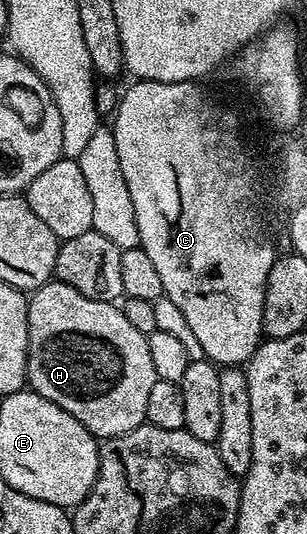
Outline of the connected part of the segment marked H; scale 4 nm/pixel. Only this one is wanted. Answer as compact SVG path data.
M52 279L50 282L43 284L40 288L36 288L30 293L27 301L27 325L29 326L27 384L30 391L37 393L41 398L45 398L57 406L61 406L61 410L65 410L73 418L77 418L77 422L81 422L81 426L85 426L85 430L89 430L92 436L98 438L100 441L112 440L113 437L120 436L121 434L129 434L129 430L140 428L145 423L147 418L145 406L149 402L149 393L152 392L153 382L157 377L153 370L151 355L149 355L147 337L141 334L141 330L136 330L131 325L129 318L125 318L122 307L116 306L114 303L106 300L85 298L85 294L73 290L73 286L62 284L59 280Z

